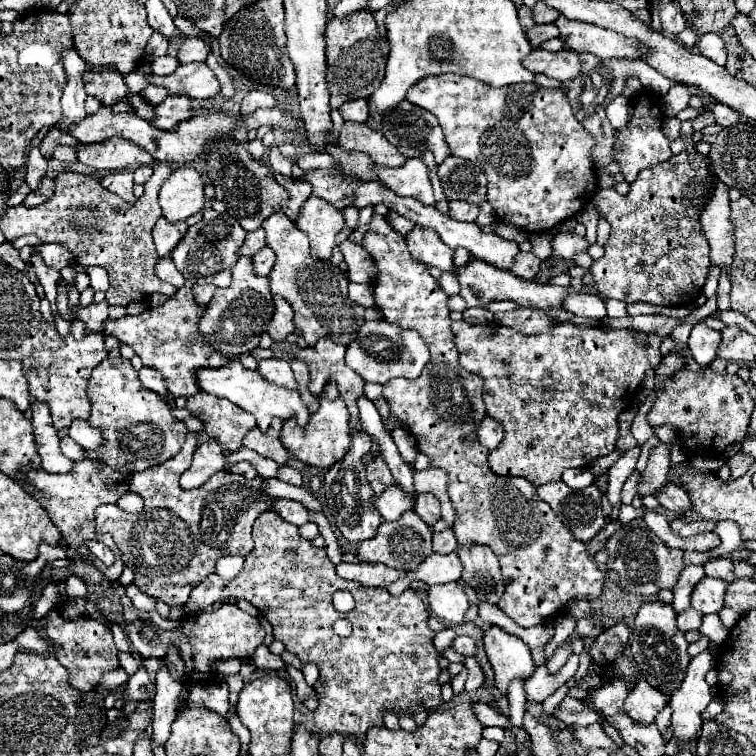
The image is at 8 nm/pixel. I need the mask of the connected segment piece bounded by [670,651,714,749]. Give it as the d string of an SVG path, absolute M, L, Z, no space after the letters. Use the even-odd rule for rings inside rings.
M704 651L698 657L694 657L688 665L688 671L686 671L686 677L684 677L680 689L670 699L672 731L678 737L680 749L686 749L688 741L696 739L698 731L702 727L700 713L712 701L712 689L706 683L704 675L712 667L714 667L712 653Z

